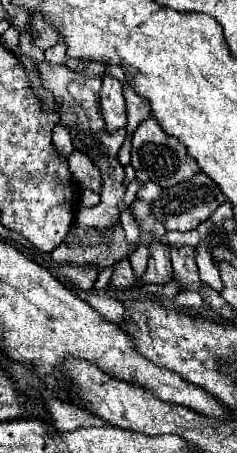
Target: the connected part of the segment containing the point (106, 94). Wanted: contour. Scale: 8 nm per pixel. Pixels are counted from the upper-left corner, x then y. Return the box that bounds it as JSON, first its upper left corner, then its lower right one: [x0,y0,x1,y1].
[101,75,127,131]

